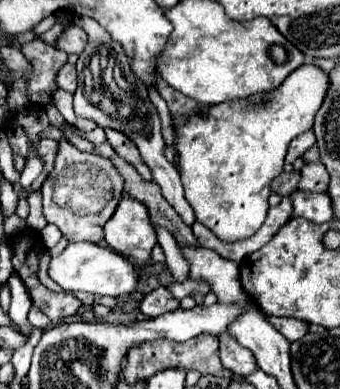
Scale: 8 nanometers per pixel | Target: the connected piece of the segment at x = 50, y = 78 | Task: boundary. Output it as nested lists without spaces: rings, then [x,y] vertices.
[[[41,39],[25,45],[21,51],[33,65],[33,77],[29,81],[29,99],[31,103],[35,103],[39,91],[51,93],[57,87],[55,73],[67,63],[67,53],[43,43]]]

